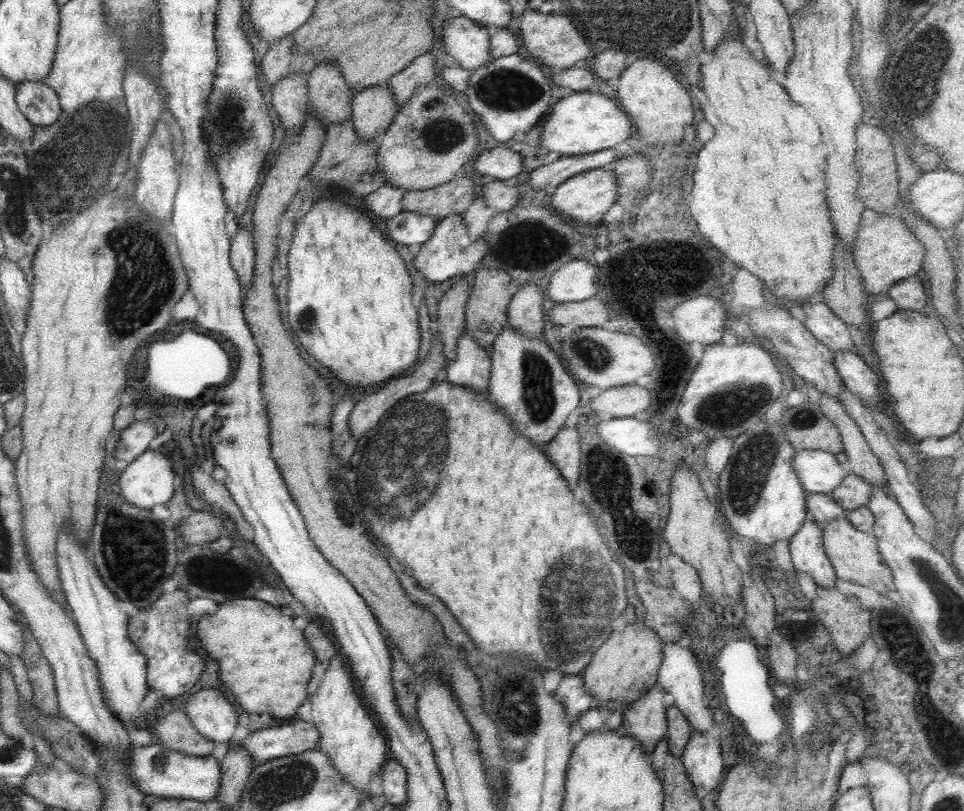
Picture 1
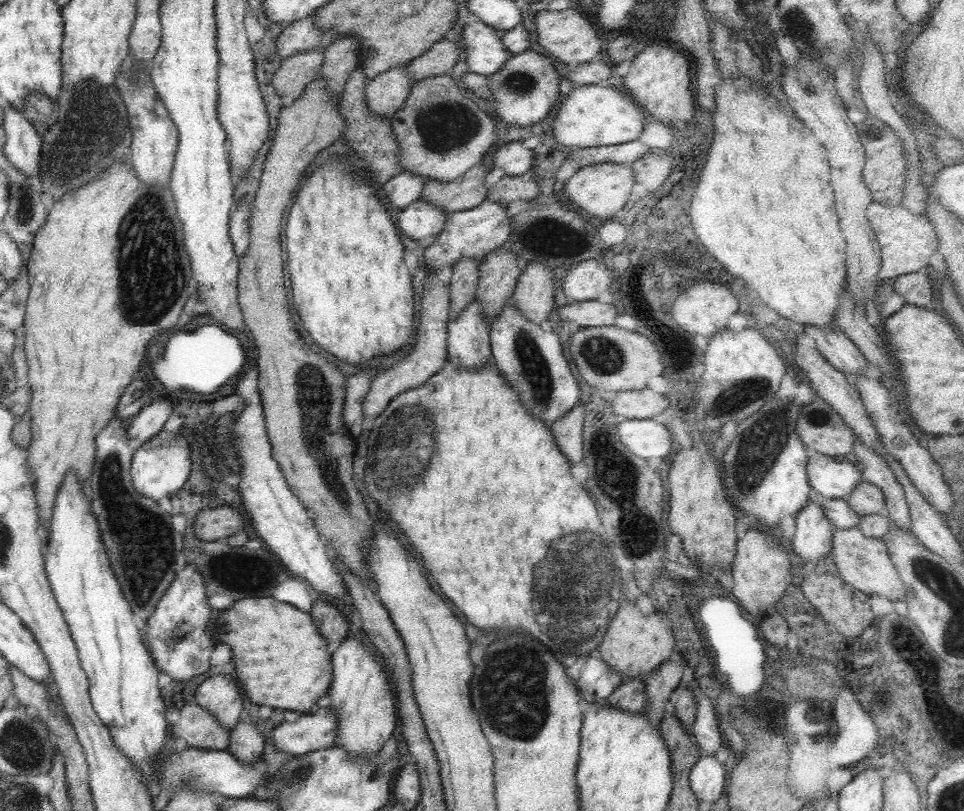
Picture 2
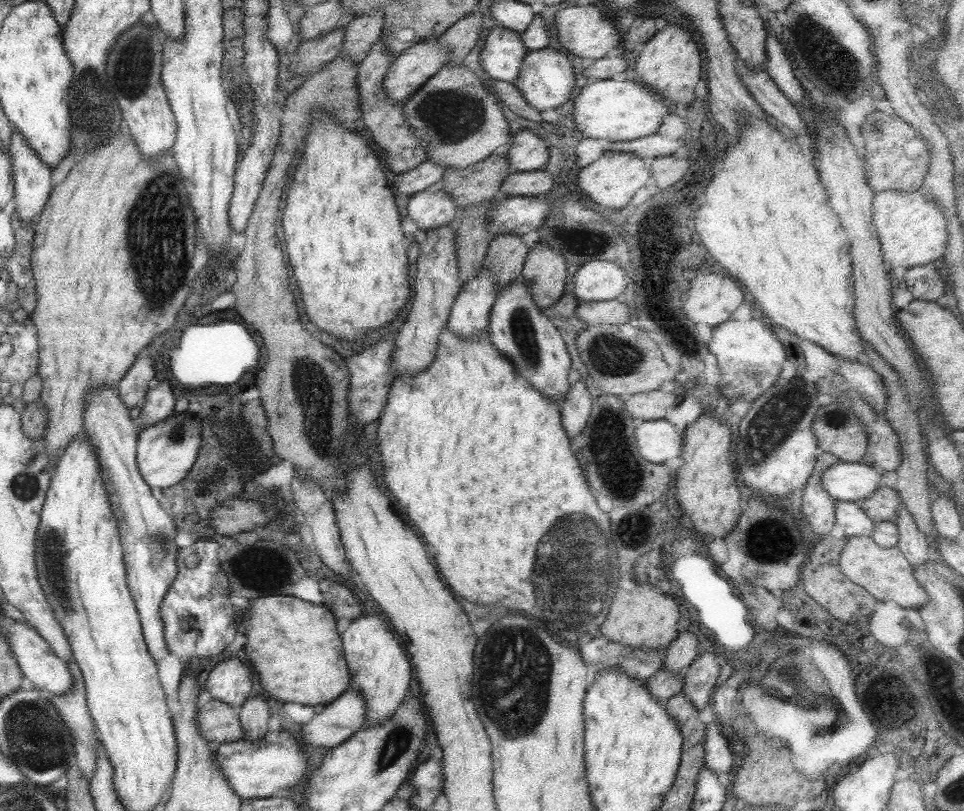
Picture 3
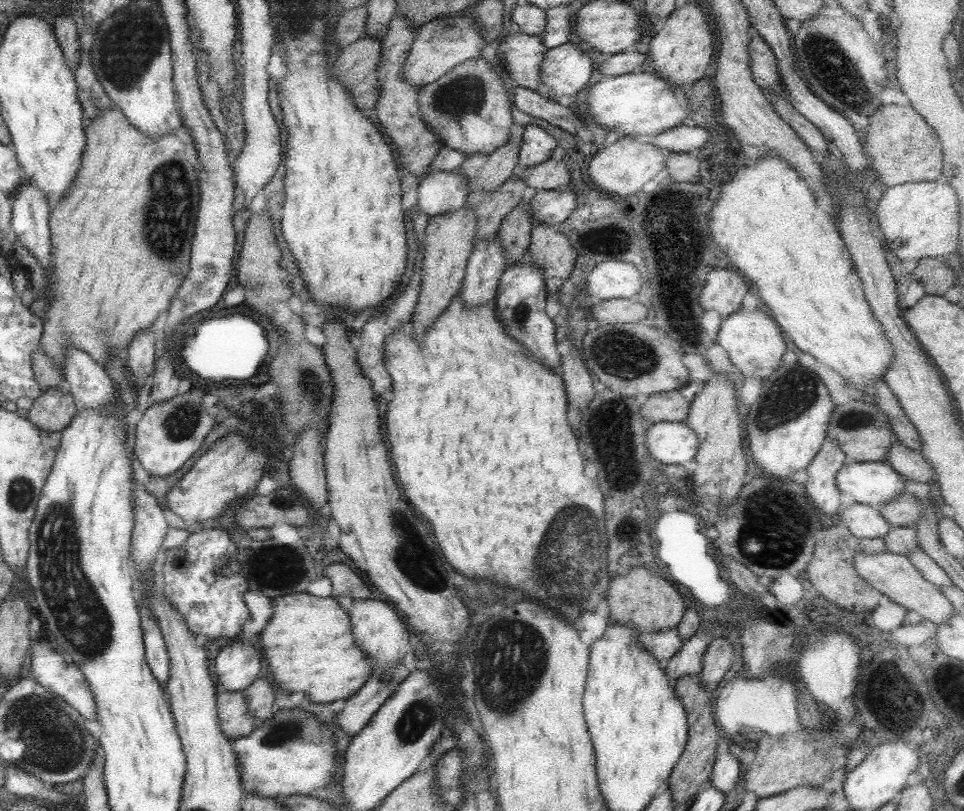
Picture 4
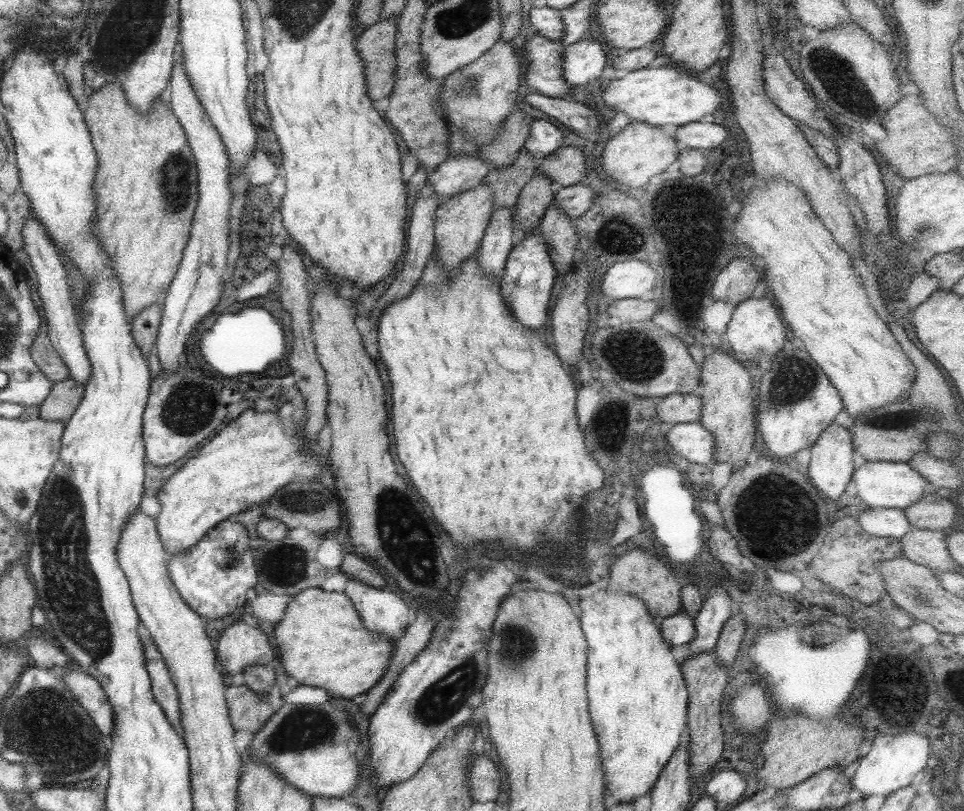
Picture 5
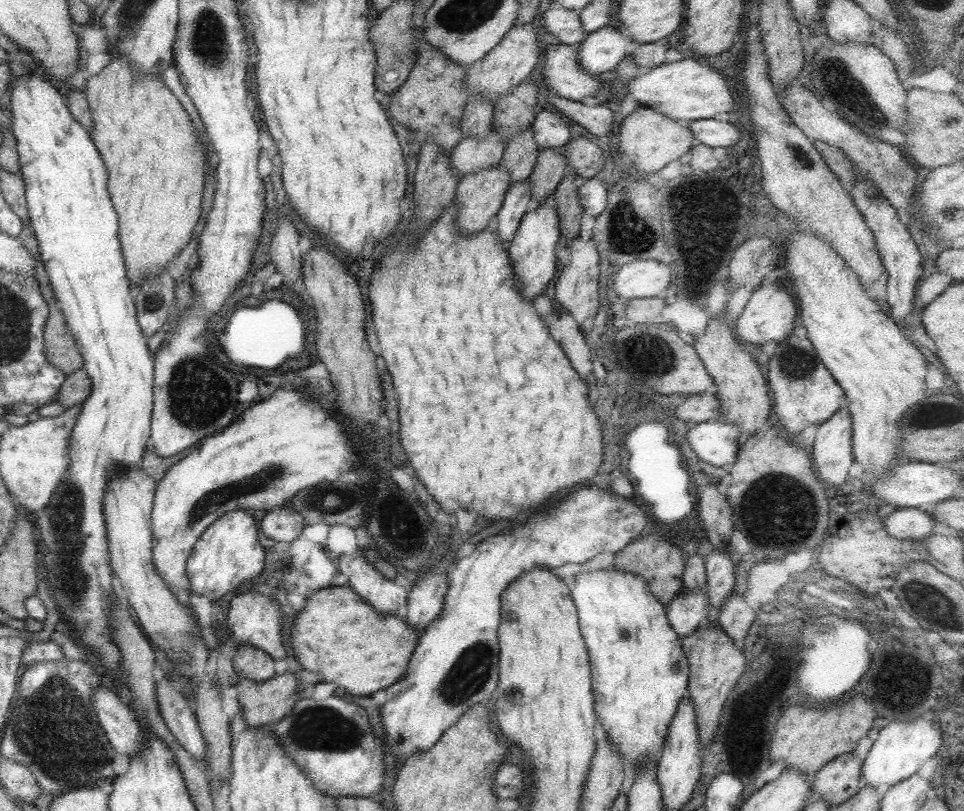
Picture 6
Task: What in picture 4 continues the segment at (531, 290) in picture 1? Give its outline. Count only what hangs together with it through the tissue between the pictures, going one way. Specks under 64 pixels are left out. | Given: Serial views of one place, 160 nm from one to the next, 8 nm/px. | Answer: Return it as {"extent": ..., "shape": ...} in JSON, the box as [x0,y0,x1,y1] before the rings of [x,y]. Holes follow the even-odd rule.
{"extent":[526,225,575,293],"shape":[[[547,225],[532,228],[526,252],[533,265],[541,272],[545,292],[558,293],[563,280],[573,268],[575,251],[565,235]]]}

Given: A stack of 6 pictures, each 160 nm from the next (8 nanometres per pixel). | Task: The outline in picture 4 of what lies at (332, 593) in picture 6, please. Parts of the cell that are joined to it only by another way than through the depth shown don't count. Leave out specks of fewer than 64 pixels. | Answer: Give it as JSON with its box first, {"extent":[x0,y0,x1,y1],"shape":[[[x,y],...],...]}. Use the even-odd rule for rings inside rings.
{"extent":[257,564,373,704],"shape":[[[344,564],[326,566],[320,576],[330,582],[331,596],[311,596],[305,592],[270,600],[271,616],[258,634],[257,649],[267,664],[273,684],[277,684],[283,694],[301,692],[309,701],[324,704],[355,694],[373,668],[368,656],[354,643],[349,617],[335,598],[348,596],[365,600],[373,593],[366,579]]]}

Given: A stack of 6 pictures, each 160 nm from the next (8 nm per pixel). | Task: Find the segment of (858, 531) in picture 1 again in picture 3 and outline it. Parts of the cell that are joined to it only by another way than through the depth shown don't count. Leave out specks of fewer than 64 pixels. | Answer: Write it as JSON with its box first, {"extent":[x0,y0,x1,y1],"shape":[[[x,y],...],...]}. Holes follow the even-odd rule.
{"extent":[838,521,927,610],"shape":[[[893,521],[874,522],[868,535],[848,536],[838,556],[840,573],[849,582],[866,590],[879,602],[893,601],[901,608],[917,610],[927,602],[927,595],[917,584],[912,567],[898,551],[898,532]]]}

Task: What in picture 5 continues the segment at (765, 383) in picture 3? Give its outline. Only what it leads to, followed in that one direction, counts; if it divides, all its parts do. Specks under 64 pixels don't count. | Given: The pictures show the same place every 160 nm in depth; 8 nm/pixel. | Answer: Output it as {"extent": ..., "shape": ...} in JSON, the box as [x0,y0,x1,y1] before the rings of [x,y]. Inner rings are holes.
{"extent":[722,298,787,362],"shape":[[[747,298],[736,304],[726,326],[722,336],[724,346],[731,352],[743,354],[750,362],[759,362],[760,358],[771,360],[783,346],[787,334],[779,311],[770,298]]]}

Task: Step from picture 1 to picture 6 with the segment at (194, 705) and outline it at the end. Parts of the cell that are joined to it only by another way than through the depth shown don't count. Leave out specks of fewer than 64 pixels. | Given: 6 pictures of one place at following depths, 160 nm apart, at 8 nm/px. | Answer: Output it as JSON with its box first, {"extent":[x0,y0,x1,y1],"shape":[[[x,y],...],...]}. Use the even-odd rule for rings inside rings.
{"extent":[226,590,285,661],"shape":[[[253,590],[244,591],[230,600],[226,614],[228,635],[236,644],[248,644],[257,650],[262,650],[274,661],[285,658],[285,644],[281,633],[280,608],[271,596],[255,594]]]}

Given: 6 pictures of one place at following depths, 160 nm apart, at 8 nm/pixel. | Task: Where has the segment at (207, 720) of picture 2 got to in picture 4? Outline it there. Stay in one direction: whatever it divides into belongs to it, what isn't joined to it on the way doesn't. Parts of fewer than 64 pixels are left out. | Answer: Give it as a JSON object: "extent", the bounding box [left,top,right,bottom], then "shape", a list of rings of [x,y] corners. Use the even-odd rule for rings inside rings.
{"extent":[215,692,254,742],"shape":[[[242,692],[216,694],[215,711],[223,737],[233,742],[248,736],[254,730],[254,720],[249,715]]]}

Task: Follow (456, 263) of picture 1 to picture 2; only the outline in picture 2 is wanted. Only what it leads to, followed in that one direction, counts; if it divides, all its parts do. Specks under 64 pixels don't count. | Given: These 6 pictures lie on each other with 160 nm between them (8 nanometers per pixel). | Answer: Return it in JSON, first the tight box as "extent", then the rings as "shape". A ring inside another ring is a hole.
{"extent":[423,200,511,272],"shape":[[[495,200],[481,202],[471,210],[447,213],[445,226],[434,241],[424,247],[423,260],[426,269],[439,272],[443,267],[455,265],[459,259],[473,259],[481,262],[485,254],[502,246],[504,240],[511,232],[511,217],[507,214],[507,206]]]}

